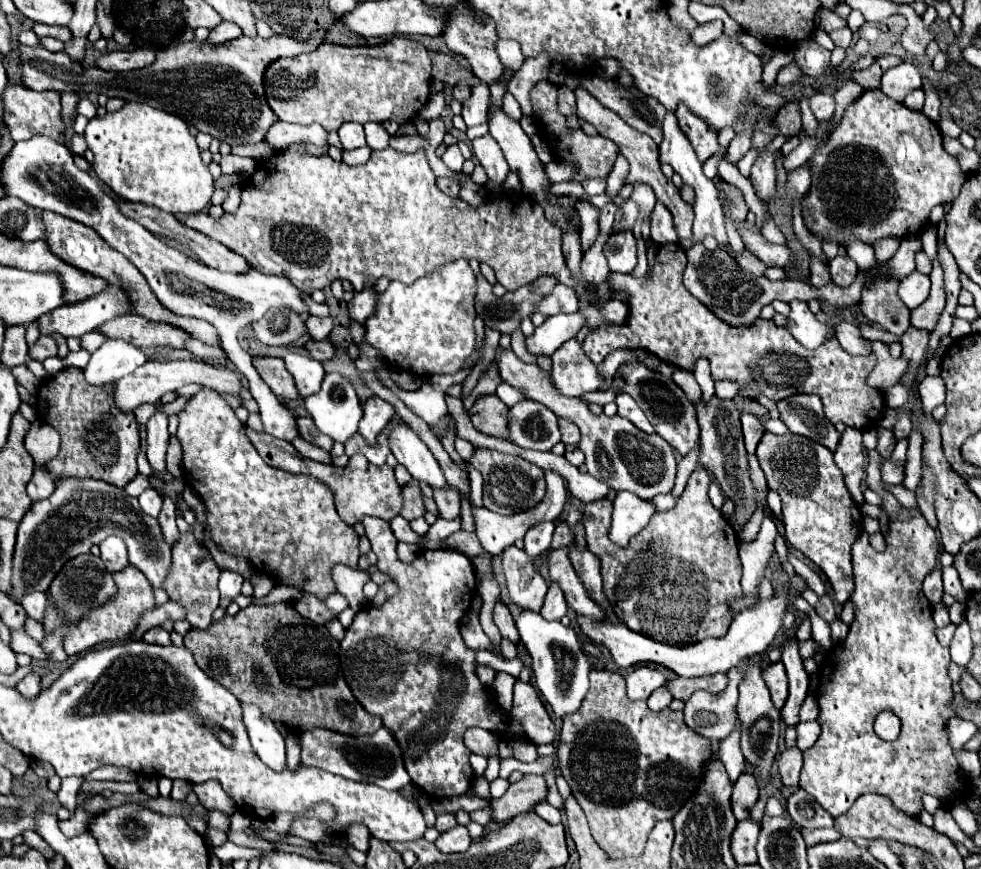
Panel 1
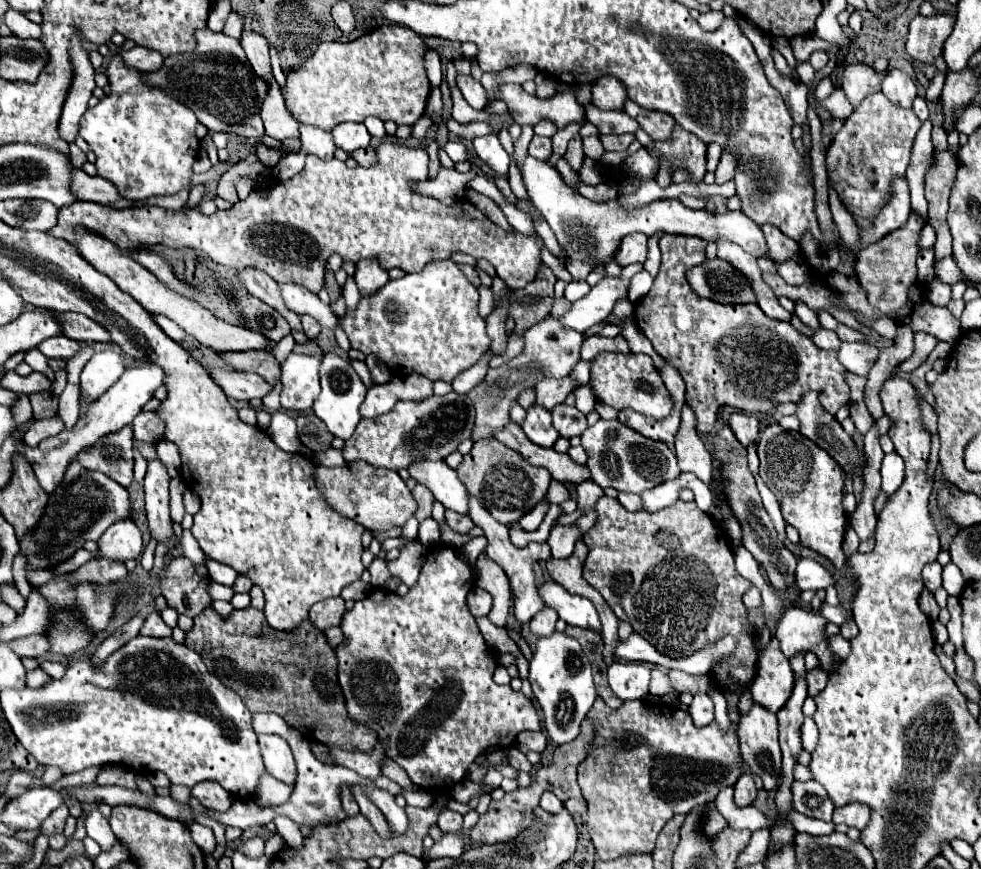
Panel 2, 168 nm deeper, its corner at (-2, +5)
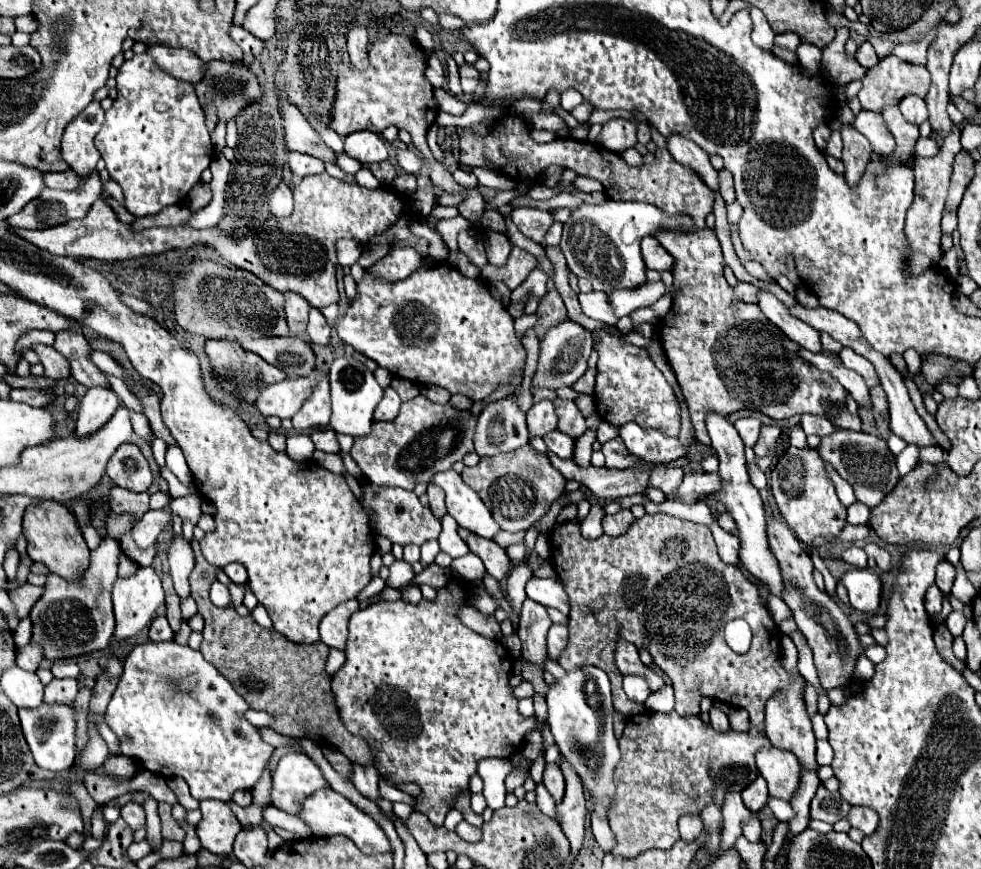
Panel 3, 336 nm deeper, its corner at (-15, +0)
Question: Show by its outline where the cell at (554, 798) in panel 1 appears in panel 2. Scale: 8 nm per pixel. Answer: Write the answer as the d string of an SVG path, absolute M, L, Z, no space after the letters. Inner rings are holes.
M571 798L566 800L566 802L564 802L564 808L566 808L566 810L570 812L570 814L582 817L585 817L588 811L587 803L584 801L583 798Z

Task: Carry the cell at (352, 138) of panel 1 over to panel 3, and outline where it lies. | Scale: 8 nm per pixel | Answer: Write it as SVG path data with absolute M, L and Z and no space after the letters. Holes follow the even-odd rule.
M357 131L345 137L345 151L361 163L381 163L387 159L385 141L371 131Z

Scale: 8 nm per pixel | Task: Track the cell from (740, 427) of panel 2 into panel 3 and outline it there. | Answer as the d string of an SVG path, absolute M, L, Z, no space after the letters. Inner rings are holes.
M737 419L735 421L735 429L739 433L739 437L743 439L743 443L747 447L753 447L757 437L759 437L759 429L761 429L761 421L759 419Z

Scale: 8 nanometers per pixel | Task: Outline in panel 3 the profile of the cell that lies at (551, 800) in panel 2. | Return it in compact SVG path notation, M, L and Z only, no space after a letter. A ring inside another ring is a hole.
M545 763L543 783L545 783L547 791L553 795L553 799L559 803L563 799L563 793L565 793L565 779L563 779L563 773L561 773L557 763Z

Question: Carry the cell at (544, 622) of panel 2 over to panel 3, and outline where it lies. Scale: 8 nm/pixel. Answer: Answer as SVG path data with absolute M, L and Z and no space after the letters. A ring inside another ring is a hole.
M549 631L547 647L549 647L549 659L551 661L557 661L559 655L563 653L563 649L567 645L567 635L569 635L569 631Z

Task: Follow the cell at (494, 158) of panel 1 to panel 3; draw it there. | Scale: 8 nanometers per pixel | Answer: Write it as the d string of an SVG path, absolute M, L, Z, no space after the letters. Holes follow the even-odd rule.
M517 207L511 211L511 221L517 225L517 229L531 241L543 245L545 235L549 227L553 225L553 217L549 211L533 209L533 207Z

